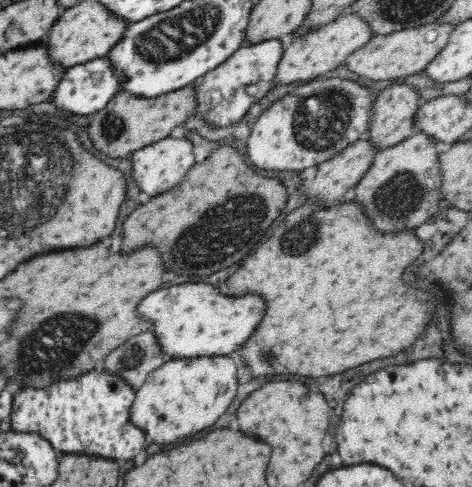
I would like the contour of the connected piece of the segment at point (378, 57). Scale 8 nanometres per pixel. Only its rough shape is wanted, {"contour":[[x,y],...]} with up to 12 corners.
{"contour":[[456,25],[374,35],[345,64],[370,80],[423,71]]}

